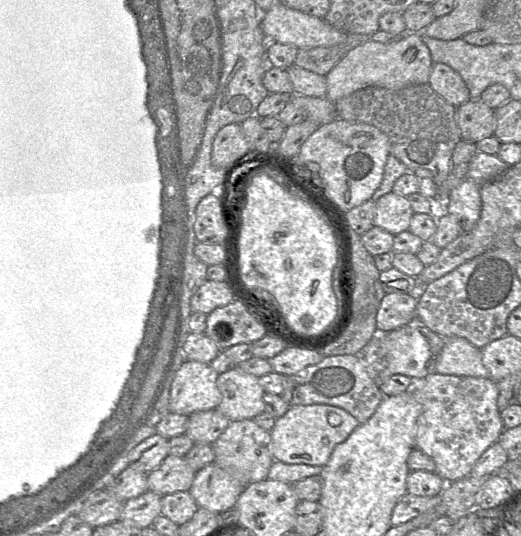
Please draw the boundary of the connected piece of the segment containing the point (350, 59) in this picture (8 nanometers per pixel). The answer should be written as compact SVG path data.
M405 33L401 39L392 43L368 40L351 49L325 75L327 85L325 97L336 102L369 86L400 89L410 85L426 84L432 66L430 50L422 42L419 34Z

